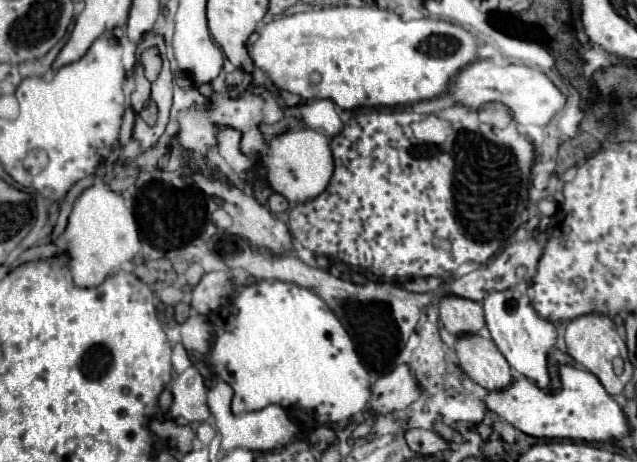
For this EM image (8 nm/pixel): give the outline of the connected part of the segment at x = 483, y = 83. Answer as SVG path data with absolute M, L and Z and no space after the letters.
M477 60L469 64L455 76L447 96L471 110L479 110L489 102L505 104L517 124L539 124L545 126L565 106L565 96L555 88L555 84L541 72L527 66L497 66L491 60Z

